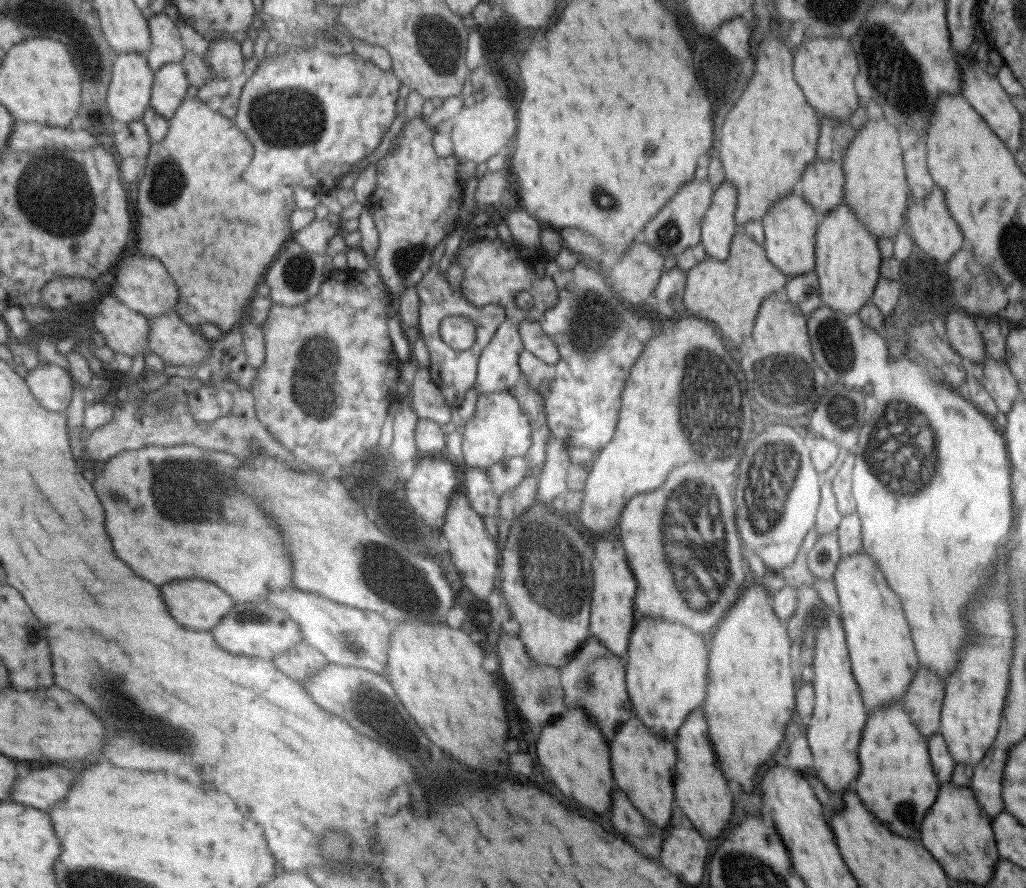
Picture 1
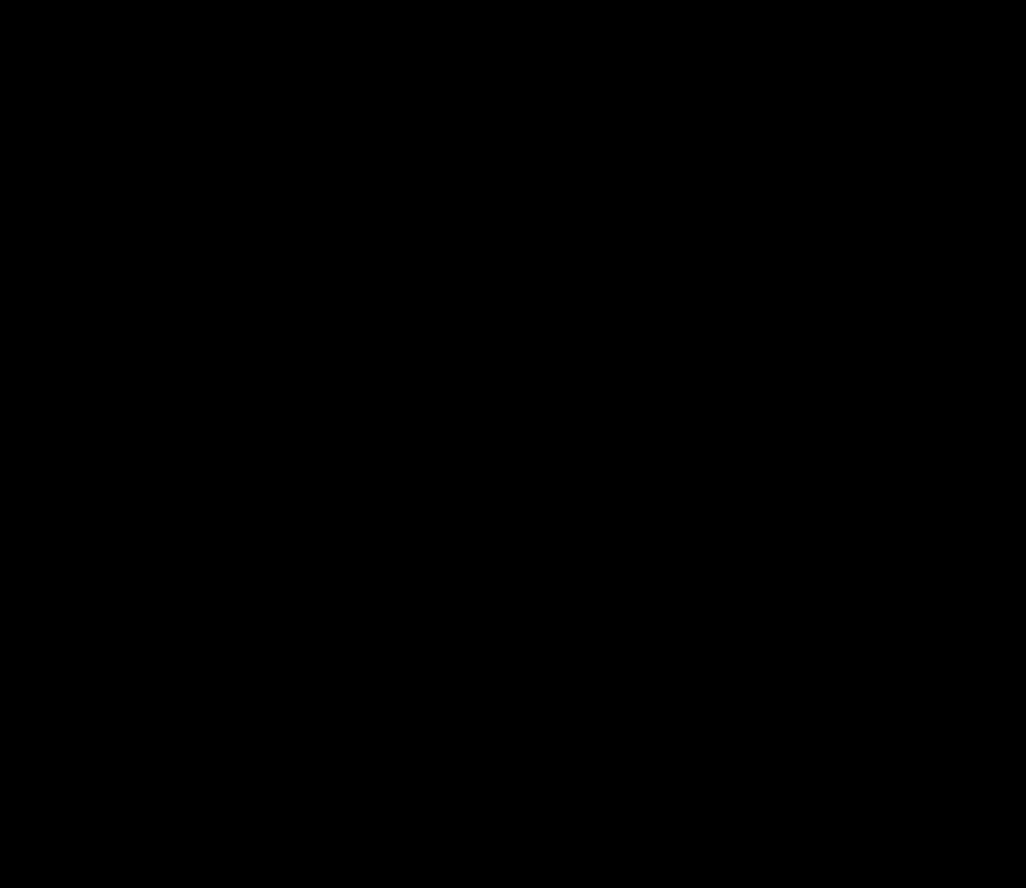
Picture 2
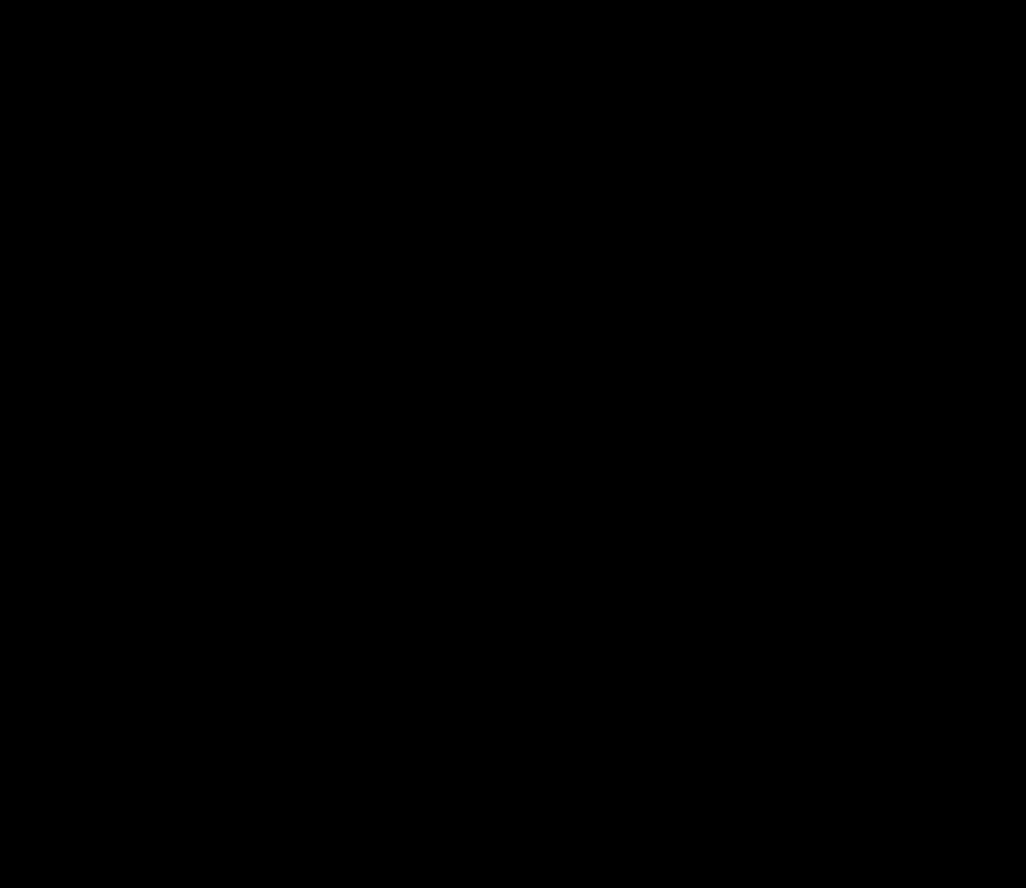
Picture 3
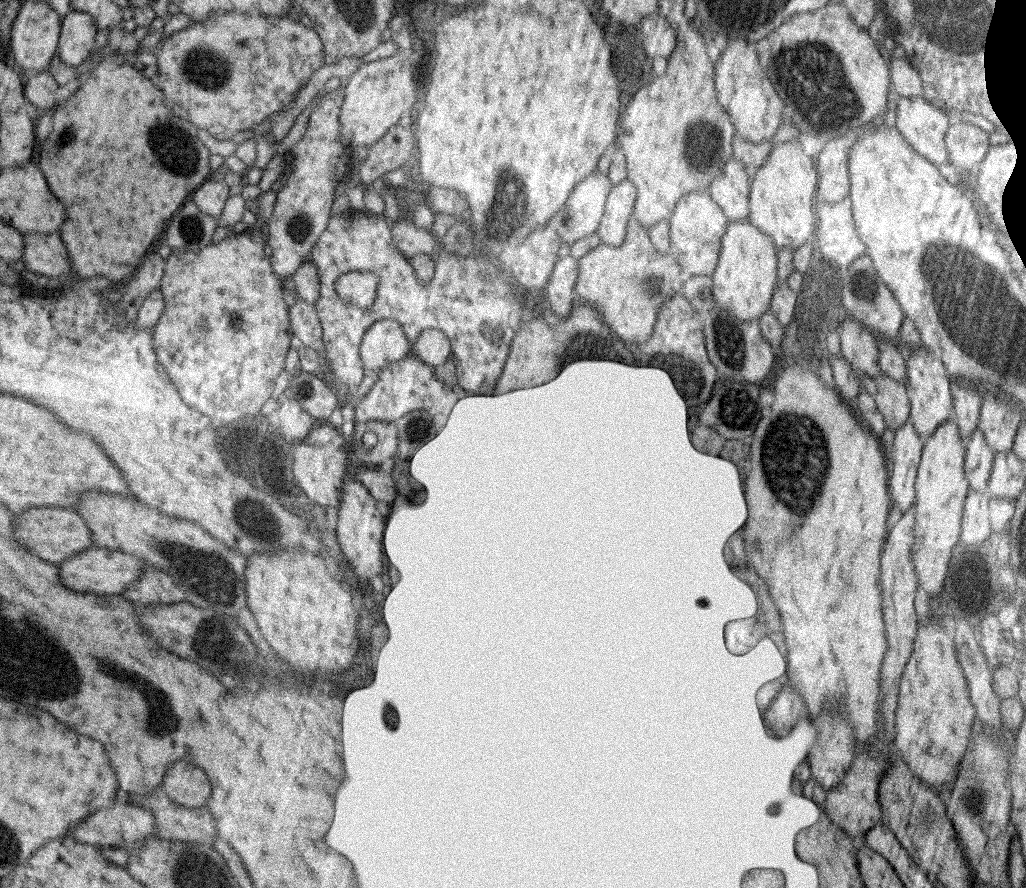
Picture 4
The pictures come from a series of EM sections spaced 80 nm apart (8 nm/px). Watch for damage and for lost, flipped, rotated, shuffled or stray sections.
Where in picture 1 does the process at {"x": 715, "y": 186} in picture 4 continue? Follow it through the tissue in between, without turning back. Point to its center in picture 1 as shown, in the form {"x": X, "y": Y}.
{"x": 823, "y": 184}

